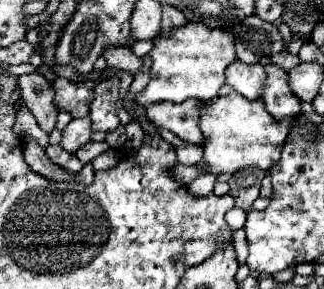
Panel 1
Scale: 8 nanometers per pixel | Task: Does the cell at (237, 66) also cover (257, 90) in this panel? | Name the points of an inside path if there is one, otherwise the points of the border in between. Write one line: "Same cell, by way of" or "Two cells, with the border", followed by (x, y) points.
Same cell, by way of (244, 79)

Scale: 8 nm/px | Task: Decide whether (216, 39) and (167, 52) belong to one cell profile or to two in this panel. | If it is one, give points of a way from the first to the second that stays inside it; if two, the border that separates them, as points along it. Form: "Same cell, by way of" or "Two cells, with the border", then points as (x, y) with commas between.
Same cell, by way of (186, 50)

